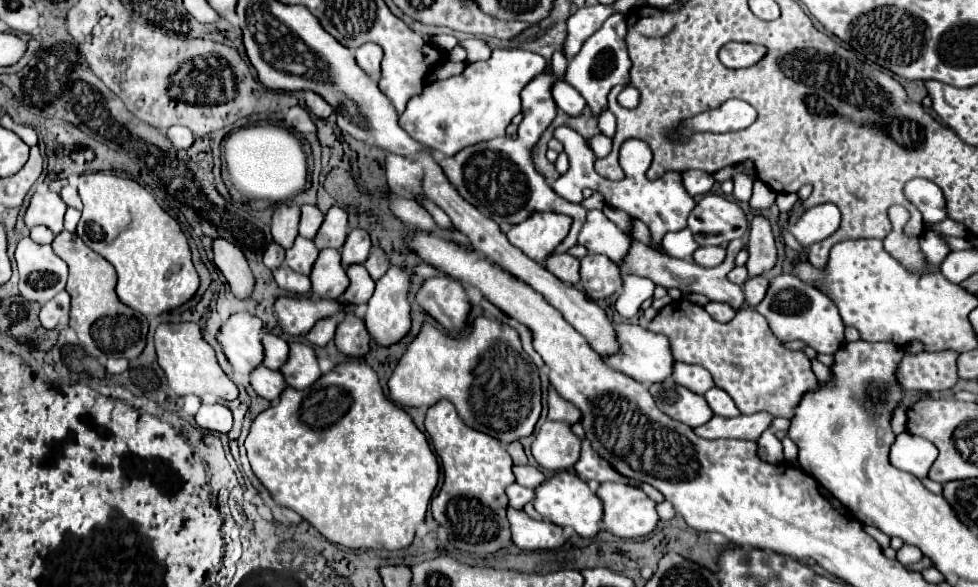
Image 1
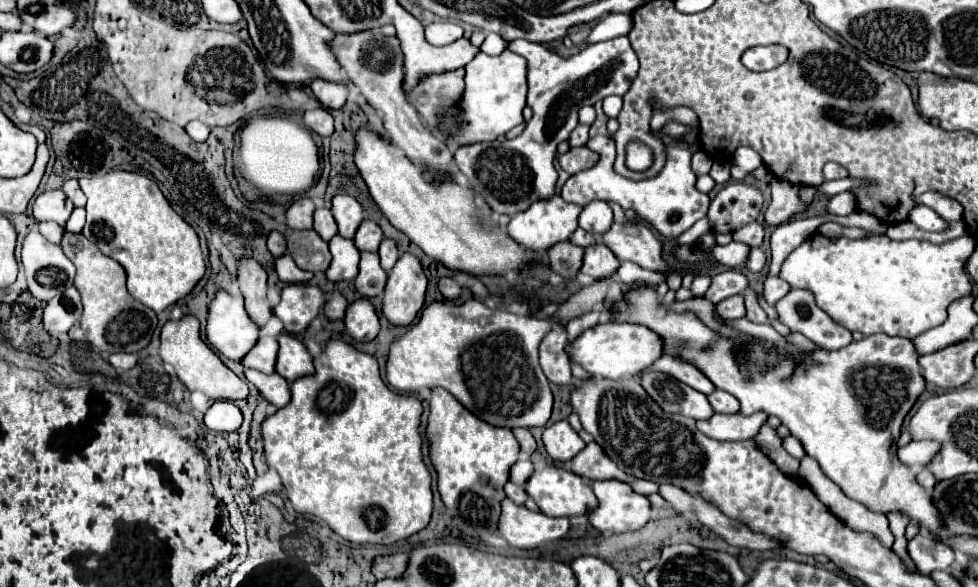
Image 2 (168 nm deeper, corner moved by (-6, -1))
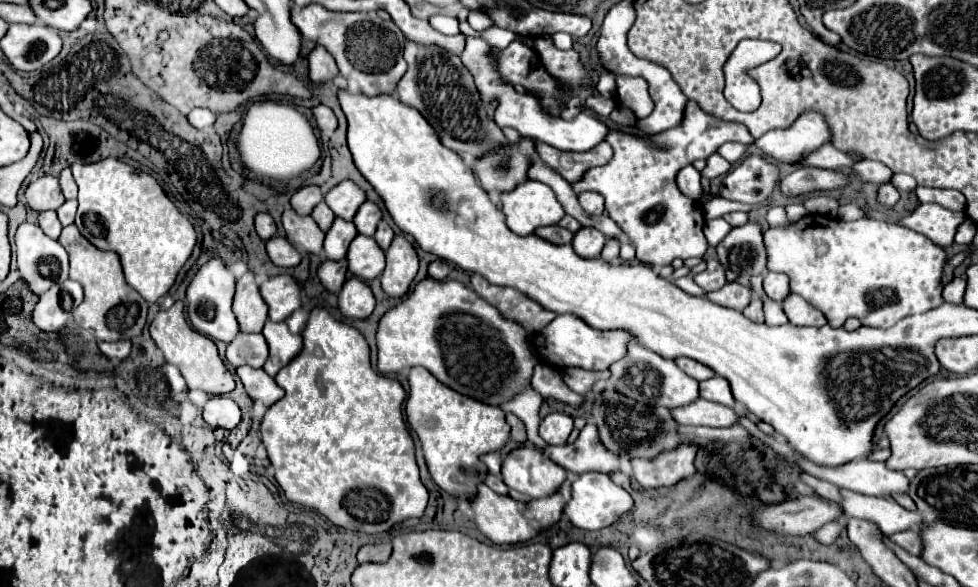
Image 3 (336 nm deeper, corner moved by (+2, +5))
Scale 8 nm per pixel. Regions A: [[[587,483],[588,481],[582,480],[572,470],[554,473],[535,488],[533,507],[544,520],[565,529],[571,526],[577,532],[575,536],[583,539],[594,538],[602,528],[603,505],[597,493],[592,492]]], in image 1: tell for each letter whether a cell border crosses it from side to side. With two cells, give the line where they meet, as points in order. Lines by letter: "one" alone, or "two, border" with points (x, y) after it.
A: one

